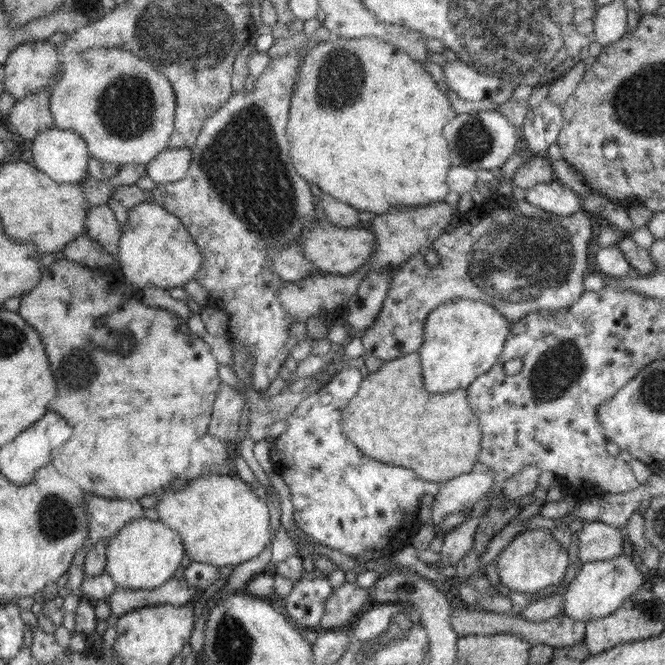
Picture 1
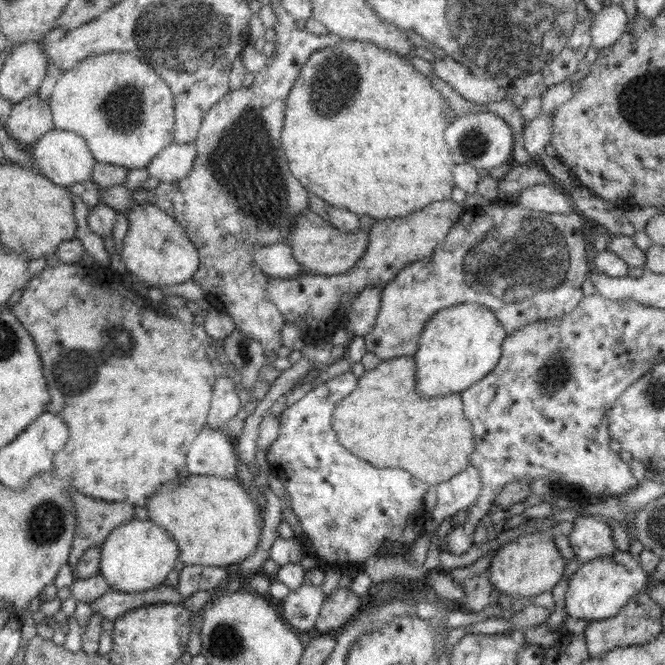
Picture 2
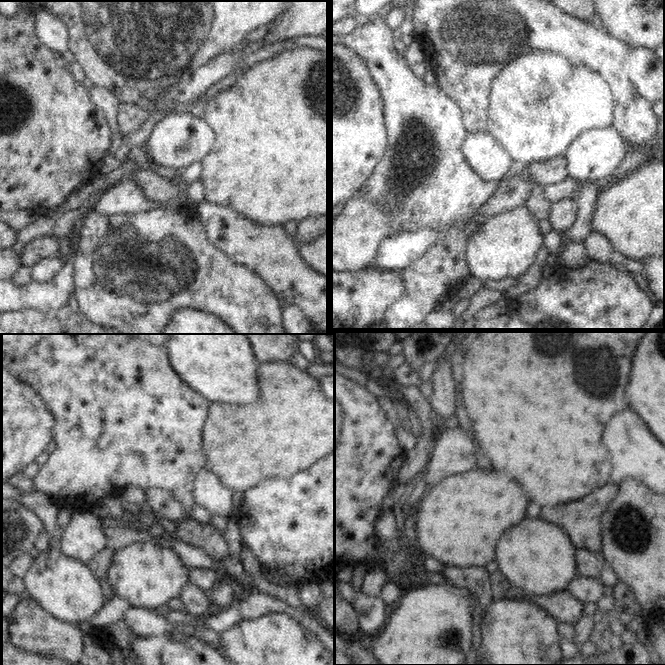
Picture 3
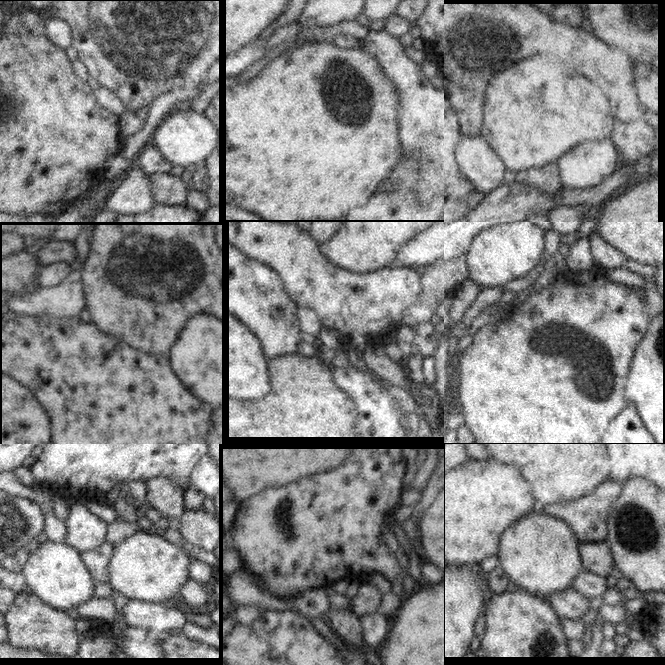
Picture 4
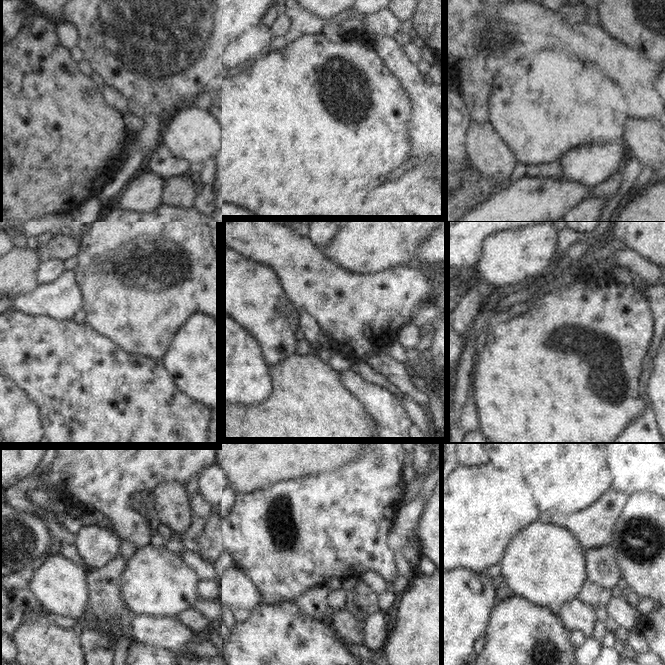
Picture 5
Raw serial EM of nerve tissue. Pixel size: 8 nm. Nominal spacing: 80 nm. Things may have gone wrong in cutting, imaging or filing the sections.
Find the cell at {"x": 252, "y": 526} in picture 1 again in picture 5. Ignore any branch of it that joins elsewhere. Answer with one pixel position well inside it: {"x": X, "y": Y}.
{"x": 477, "y": 510}

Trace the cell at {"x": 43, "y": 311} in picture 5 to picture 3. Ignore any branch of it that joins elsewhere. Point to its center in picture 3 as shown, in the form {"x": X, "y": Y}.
{"x": 2, "y": 296}

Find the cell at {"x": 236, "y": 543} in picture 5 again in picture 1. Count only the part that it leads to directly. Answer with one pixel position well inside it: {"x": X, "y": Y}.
{"x": 342, "y": 499}

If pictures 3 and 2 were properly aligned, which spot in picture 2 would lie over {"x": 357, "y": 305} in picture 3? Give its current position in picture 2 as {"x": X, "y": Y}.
{"x": 305, "y": 310}

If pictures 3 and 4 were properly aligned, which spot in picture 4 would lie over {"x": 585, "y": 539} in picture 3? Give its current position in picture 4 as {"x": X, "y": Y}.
{"x": 583, "y": 533}

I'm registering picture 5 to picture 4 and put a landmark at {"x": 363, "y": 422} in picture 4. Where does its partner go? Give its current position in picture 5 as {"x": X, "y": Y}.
{"x": 360, "y": 422}

